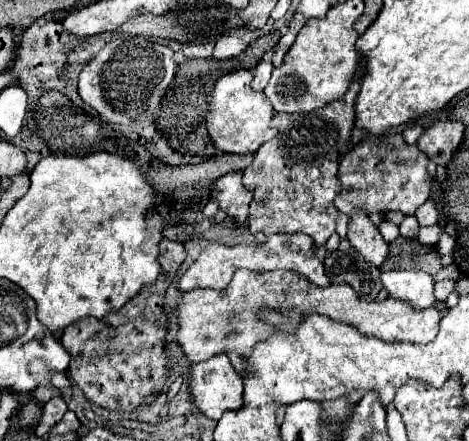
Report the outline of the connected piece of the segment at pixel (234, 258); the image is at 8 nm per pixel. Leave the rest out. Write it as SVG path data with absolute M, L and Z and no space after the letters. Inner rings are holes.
M274 234L274 236L270 236L270 240L266 244L258 244L258 246L248 246L248 244L224 246L224 244L210 242L202 250L200 258L180 278L178 290L182 290L182 292L196 290L196 288L224 290L230 284L230 280L238 268L248 268L252 272L272 272L272 270L284 268L284 270L300 272L302 276L306 276L316 286L328 286L330 284L328 276L324 274L322 262L314 254L314 246L312 246L310 236L306 236L306 234Z

